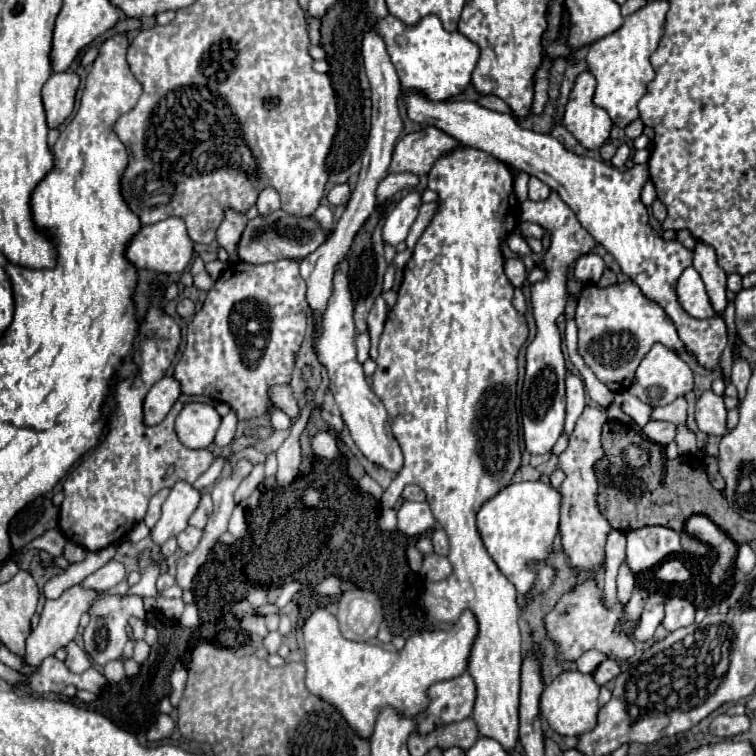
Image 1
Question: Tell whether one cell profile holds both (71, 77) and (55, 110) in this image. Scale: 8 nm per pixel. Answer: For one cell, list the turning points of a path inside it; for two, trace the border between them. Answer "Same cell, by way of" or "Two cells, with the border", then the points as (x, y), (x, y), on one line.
Same cell, by way of (53, 86)

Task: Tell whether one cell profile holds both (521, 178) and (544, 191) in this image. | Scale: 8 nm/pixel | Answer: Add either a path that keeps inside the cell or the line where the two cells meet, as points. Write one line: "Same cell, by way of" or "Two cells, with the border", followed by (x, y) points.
Two cells, with the border (529, 199), (528, 182), (531, 177)

